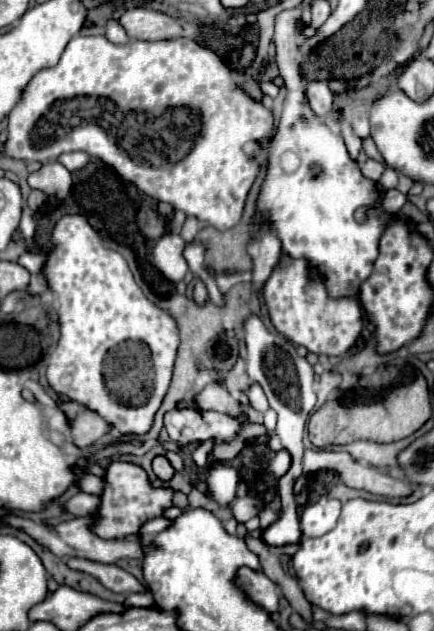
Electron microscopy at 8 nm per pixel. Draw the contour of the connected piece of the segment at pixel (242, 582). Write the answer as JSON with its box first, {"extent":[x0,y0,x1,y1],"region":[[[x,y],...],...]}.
{"extent":[236,567,278,613],"region":[[[242,567],[238,571],[238,577],[236,577],[236,583],[246,591],[246,595],[256,603],[260,605],[264,611],[268,613],[274,613],[278,611],[278,589],[276,589],[276,583],[272,583],[264,573],[256,573],[248,567]]]}

